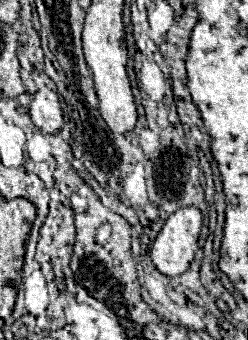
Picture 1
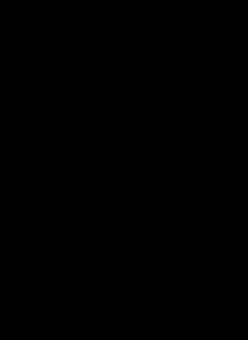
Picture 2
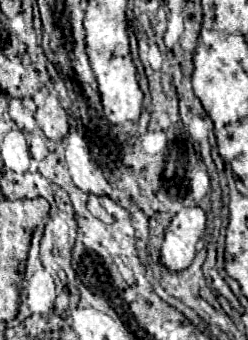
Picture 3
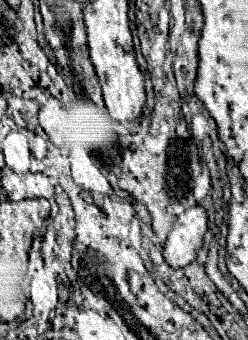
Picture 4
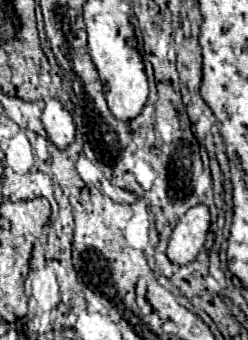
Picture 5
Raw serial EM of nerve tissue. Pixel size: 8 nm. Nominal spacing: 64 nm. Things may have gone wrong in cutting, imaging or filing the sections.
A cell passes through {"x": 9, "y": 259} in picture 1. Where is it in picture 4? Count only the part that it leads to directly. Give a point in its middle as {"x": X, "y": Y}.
{"x": 12, "y": 226}

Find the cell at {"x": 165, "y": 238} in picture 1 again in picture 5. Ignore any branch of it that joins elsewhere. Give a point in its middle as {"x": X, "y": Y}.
{"x": 187, "y": 241}

